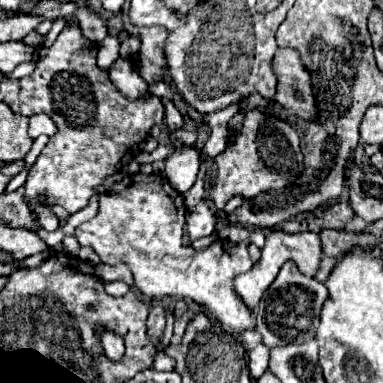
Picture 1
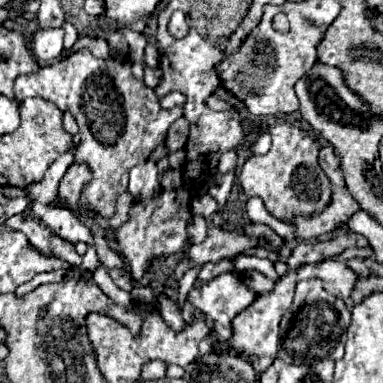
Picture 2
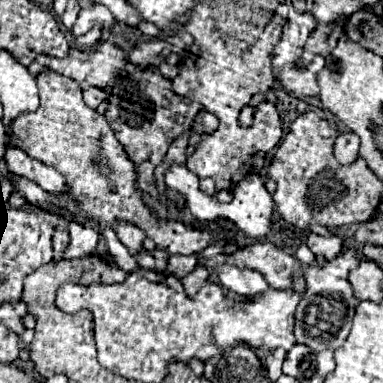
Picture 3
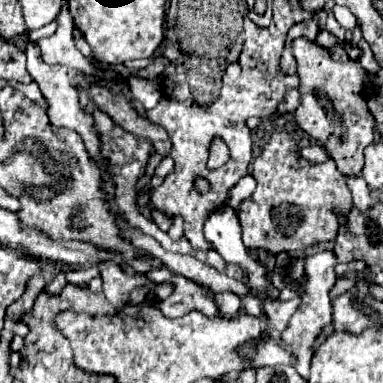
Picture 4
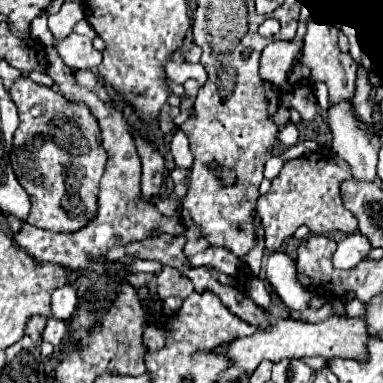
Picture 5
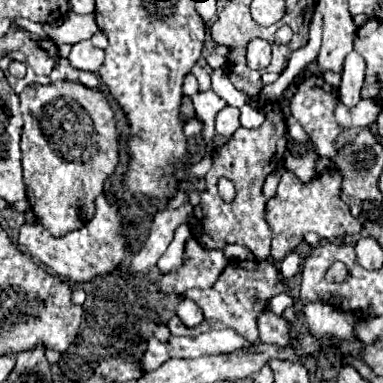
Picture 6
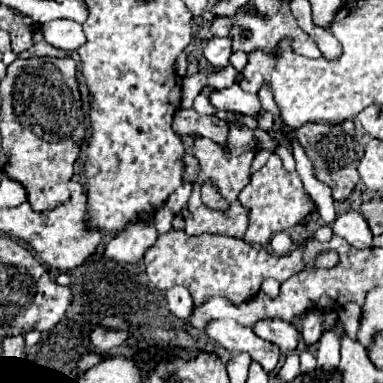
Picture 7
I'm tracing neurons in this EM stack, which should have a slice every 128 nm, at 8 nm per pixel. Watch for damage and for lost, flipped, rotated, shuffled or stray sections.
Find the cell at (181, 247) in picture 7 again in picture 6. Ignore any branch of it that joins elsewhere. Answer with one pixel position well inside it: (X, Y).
(230, 303)

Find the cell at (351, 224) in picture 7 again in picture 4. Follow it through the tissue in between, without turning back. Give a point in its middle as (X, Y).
(316, 308)

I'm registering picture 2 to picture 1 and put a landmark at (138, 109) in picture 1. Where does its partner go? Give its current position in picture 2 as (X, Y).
(157, 112)

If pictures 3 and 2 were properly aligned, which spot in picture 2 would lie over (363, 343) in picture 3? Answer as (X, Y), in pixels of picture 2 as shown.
(362, 354)

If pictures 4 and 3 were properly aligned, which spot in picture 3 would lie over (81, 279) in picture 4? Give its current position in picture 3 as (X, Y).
(113, 251)

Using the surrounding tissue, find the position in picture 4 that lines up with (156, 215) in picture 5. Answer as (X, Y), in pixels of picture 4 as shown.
(140, 220)

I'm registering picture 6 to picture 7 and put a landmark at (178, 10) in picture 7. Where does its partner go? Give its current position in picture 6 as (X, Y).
(197, 29)

